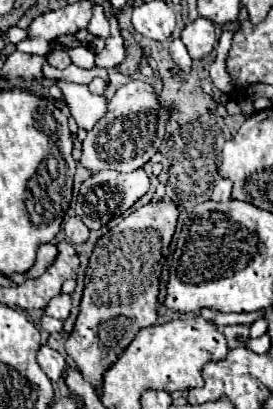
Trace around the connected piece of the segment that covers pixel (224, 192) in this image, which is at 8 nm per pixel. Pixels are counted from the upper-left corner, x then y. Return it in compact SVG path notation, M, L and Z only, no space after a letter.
M220 180L214 190L212 190L212 200L216 202L228 202L230 200L230 192L232 192L232 182L230 180Z

